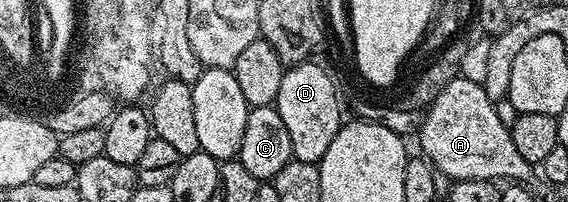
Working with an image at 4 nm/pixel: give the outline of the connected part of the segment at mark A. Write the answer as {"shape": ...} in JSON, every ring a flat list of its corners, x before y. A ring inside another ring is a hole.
{"shape":[[454,77,422,116,417,138,420,152,443,176,451,181,489,181,512,179,527,181,533,167,518,154,510,128,497,116,494,102,480,82]]}

